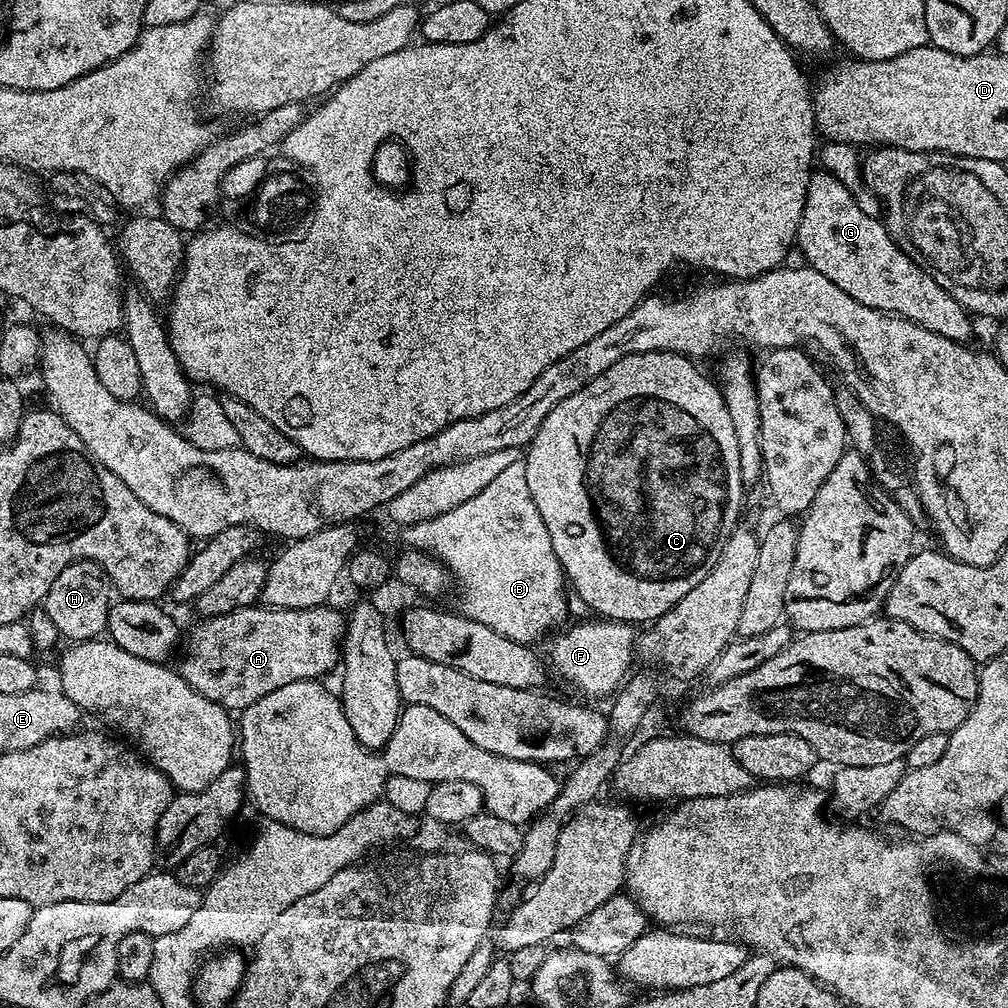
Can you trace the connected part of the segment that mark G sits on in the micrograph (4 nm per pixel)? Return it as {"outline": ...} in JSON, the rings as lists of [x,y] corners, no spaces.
{"outline":[[[823,170],[813,171],[796,235],[798,252],[800,248],[801,254],[808,259],[805,260],[807,267],[818,270],[818,274],[826,274],[838,290],[846,290],[846,294],[858,298],[862,306],[891,312],[926,330],[934,330],[934,334],[942,334],[942,338],[968,344],[973,320],[968,309],[946,294],[926,270],[917,266],[894,242],[883,219],[872,215],[876,214],[865,208],[857,193],[842,186],[836,176]]]}

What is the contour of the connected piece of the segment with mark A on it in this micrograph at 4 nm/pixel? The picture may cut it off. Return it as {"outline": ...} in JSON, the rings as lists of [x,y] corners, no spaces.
{"outline":[[[253,606],[201,619],[189,636],[187,633],[184,657],[178,665],[180,676],[198,694],[227,710],[248,708],[270,690],[295,680],[320,680],[342,660],[346,616],[332,607],[286,610]]]}

